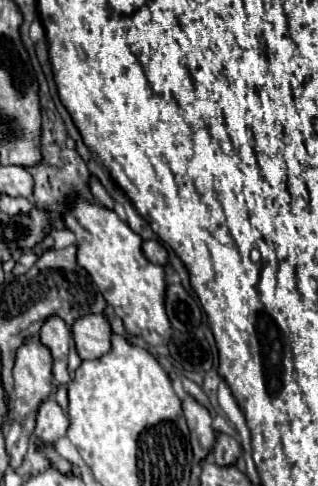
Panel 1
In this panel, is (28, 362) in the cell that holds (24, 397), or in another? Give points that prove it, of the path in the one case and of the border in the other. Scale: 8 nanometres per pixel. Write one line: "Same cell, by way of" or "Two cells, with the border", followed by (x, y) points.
Same cell, by way of (23, 373)

